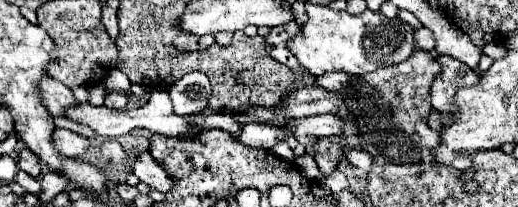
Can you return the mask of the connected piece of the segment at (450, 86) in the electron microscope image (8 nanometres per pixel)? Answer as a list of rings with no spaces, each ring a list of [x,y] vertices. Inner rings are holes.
[[[438,56],[438,62],[442,62],[442,76],[434,80],[432,90],[432,106],[440,112],[454,112],[458,110],[454,96],[464,86],[474,86],[478,82],[478,76],[472,68],[466,64],[454,60],[452,56]]]

